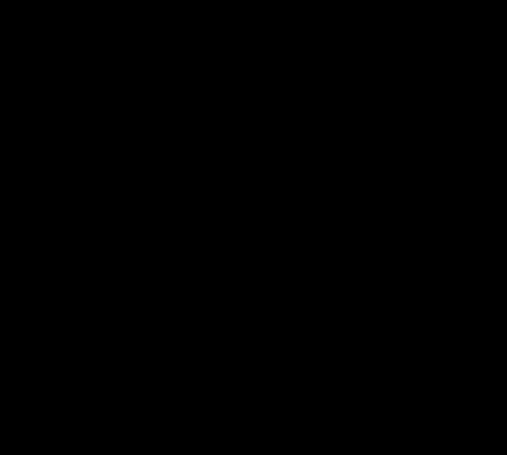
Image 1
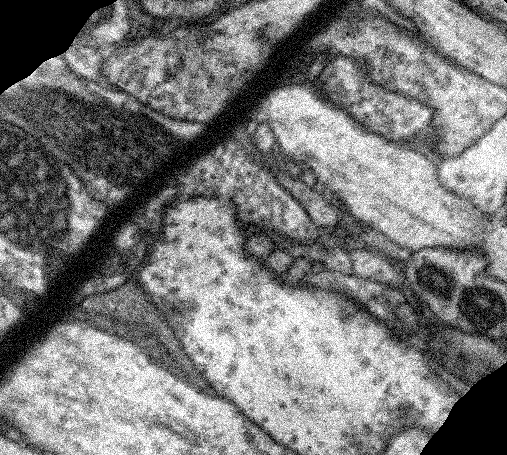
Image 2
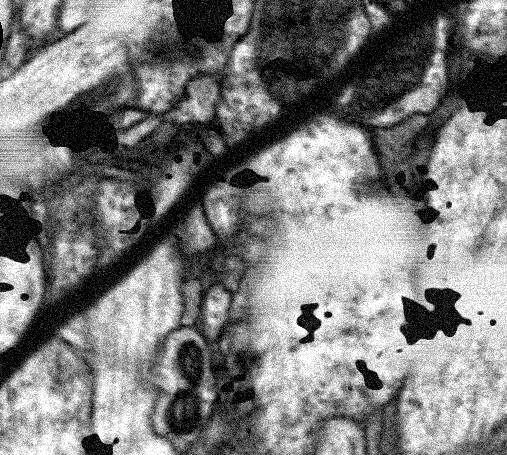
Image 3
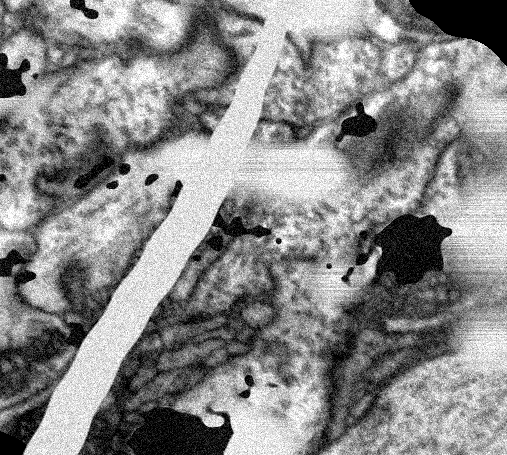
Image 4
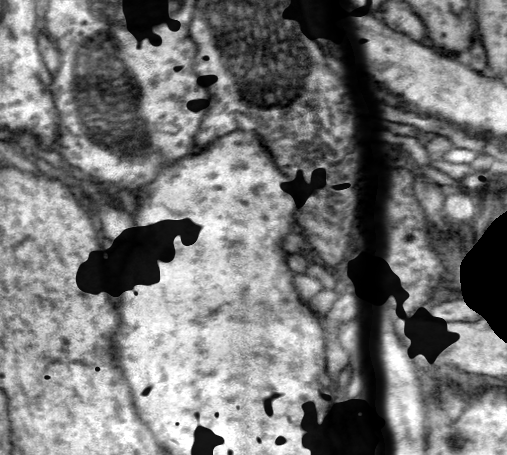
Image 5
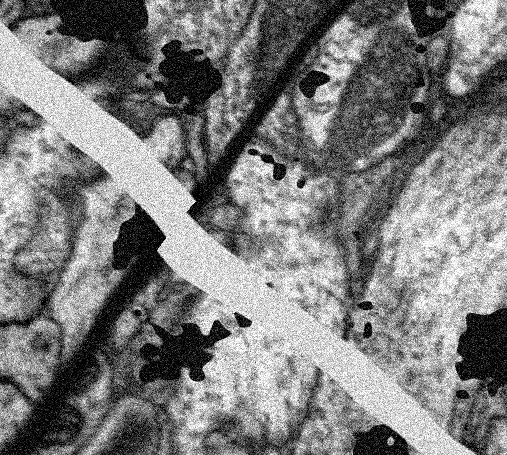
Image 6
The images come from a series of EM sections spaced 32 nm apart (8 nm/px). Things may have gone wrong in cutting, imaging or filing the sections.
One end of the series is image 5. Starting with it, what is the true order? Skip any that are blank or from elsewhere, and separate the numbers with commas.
5, 3, 2, 6, 4

